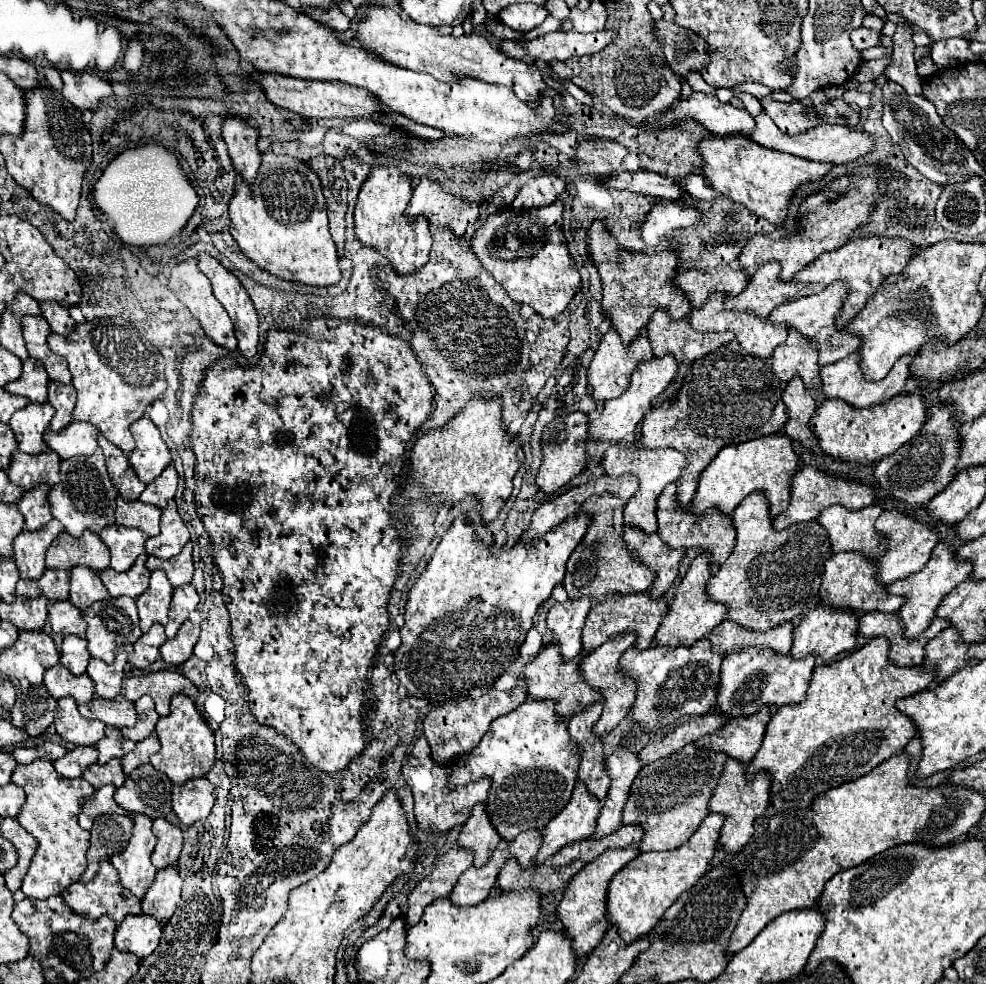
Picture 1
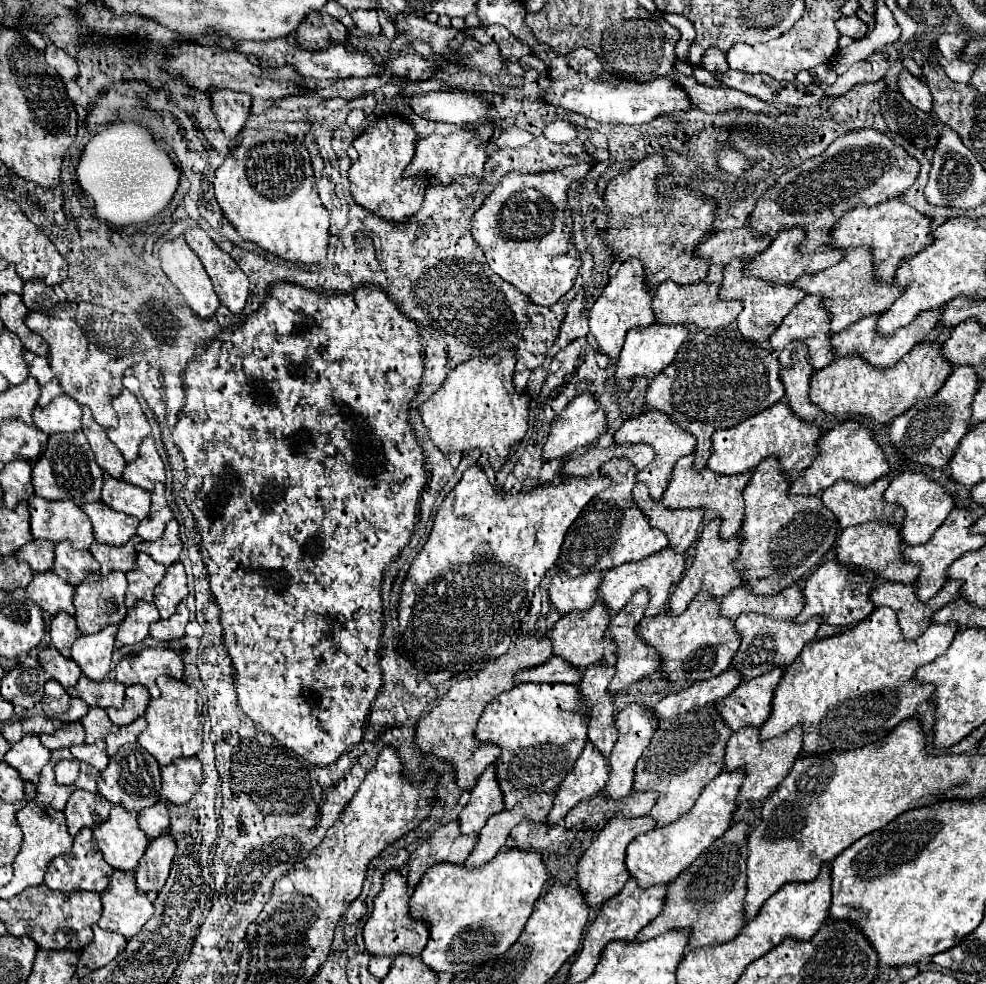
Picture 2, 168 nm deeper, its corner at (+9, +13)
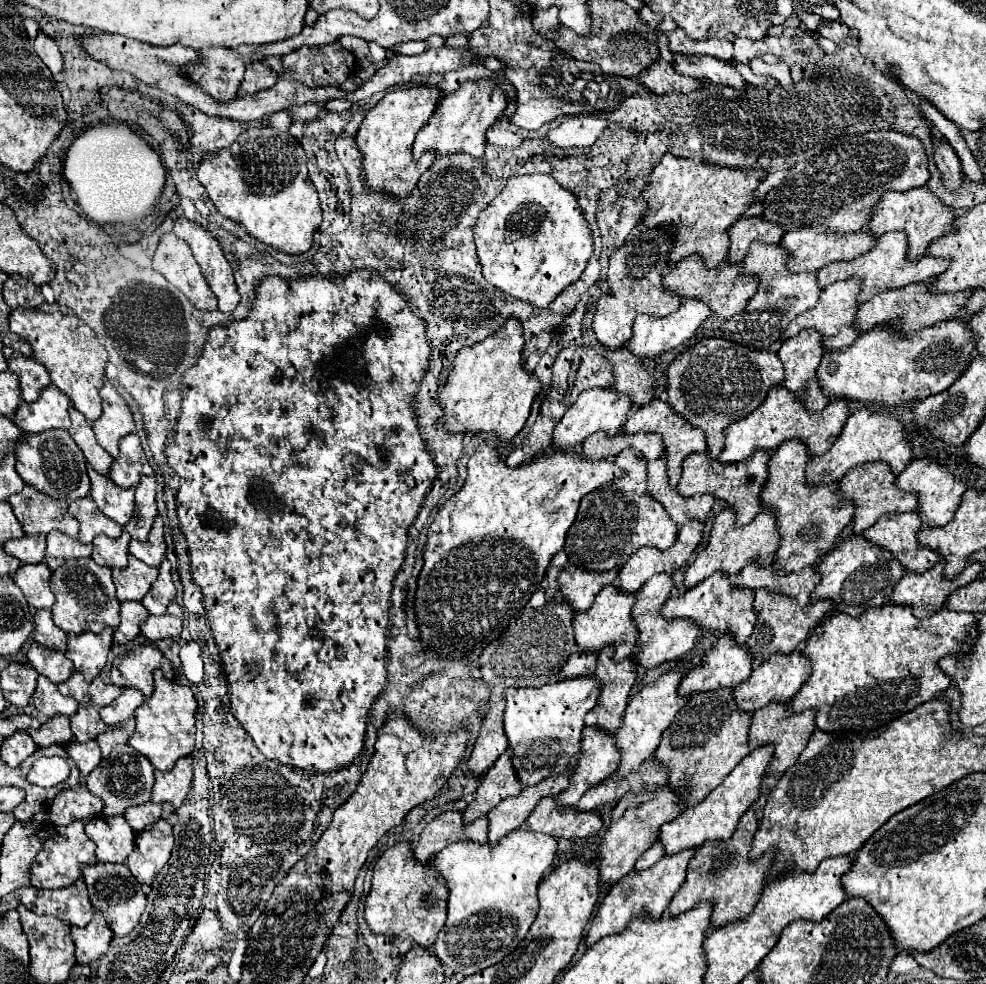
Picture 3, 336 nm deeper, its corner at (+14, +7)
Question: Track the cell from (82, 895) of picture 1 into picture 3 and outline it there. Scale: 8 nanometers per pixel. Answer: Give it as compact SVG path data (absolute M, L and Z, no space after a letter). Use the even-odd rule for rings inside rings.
M74 820L68 826L50 826L48 840L44 842L44 848L40 854L36 854L36 860L32 862L30 876L32 886L36 888L64 888L68 884L74 884L80 874L80 864L96 864L94 856L94 842L84 834L84 822Z

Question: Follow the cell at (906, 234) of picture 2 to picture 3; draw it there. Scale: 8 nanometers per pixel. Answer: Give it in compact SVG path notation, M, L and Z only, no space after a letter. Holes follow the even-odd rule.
M920 186L908 192L886 192L872 210L870 232L880 236L890 230L904 230L908 234L908 256L910 260L918 260L920 256L926 254L930 242L934 242L940 236L946 236L946 232L954 232L954 222L956 222L954 208L946 206L926 186Z

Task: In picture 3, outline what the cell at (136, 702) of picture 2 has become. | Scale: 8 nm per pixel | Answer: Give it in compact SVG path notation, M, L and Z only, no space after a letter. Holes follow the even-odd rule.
M124 688L124 692L108 706L100 708L100 718L106 724L120 724L124 720L130 720L136 712L136 708L144 702L144 694L136 688Z

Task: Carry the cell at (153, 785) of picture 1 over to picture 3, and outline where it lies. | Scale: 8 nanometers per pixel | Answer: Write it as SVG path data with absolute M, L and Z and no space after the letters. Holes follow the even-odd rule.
M128 744L112 748L110 756L102 758L102 762L86 778L88 790L104 802L104 808L102 808L104 816L116 816L116 814L122 816L126 808L140 806L144 802L148 802L152 784L154 784L154 768L152 768L152 764L148 762L146 756L142 756L140 752L136 752Z

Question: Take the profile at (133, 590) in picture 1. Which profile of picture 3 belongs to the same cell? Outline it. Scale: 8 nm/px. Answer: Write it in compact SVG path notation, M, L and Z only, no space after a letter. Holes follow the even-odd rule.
M122 532L118 538L96 536L96 540L92 542L94 562L108 568L124 568L128 564L128 542L130 542L128 532Z

